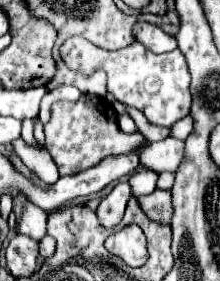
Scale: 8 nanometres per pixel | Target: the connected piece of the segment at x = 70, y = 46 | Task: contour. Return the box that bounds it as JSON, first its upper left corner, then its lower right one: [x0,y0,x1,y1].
[61,36,191,128]

